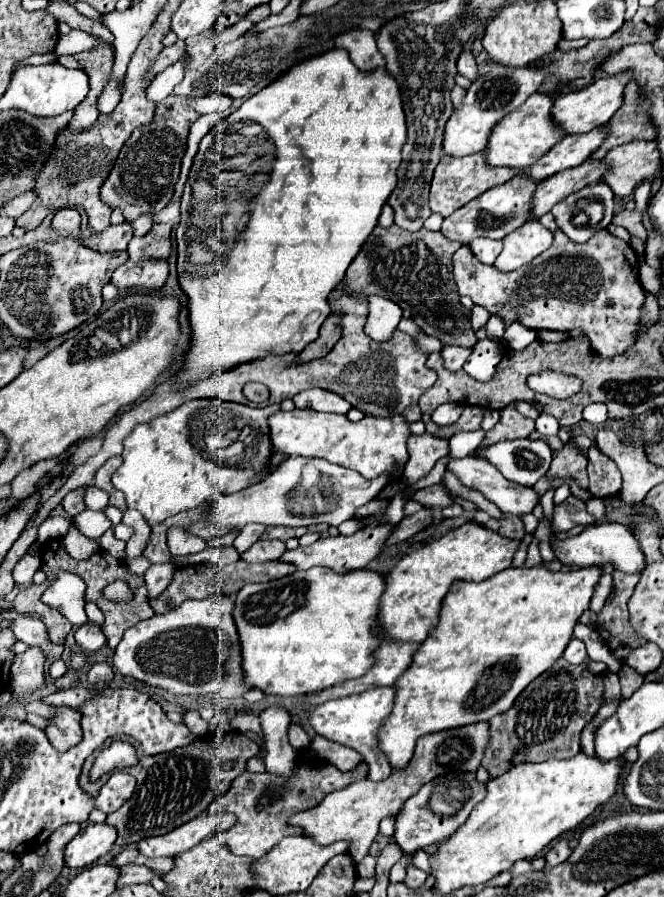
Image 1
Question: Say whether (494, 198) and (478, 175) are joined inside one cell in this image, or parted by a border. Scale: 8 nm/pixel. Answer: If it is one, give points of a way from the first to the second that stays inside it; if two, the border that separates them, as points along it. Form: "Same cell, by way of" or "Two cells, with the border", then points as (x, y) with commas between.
Two cells, with the border (444, 218), (457, 212), (469, 201), (473, 201), (473, 199), (485, 193), (485, 191), (507, 183), (517, 174), (517, 171)

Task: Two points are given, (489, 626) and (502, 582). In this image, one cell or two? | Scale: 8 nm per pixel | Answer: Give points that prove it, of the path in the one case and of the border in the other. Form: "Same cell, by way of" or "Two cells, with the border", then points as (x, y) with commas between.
Same cell, by way of (500, 606), (495, 587)

